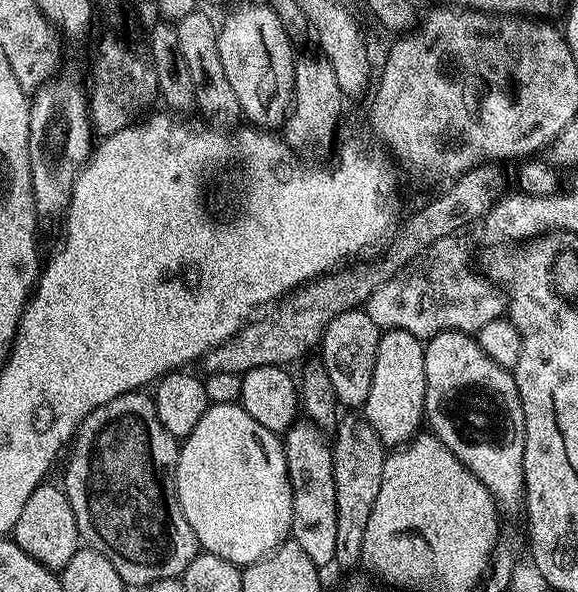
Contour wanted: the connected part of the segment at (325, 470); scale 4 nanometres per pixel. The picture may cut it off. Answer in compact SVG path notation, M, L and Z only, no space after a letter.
M303 417L282 436L287 476L293 493L293 521L290 538L313 561L313 565L326 569L335 563L337 553L337 489L333 481L332 444L324 428Z

